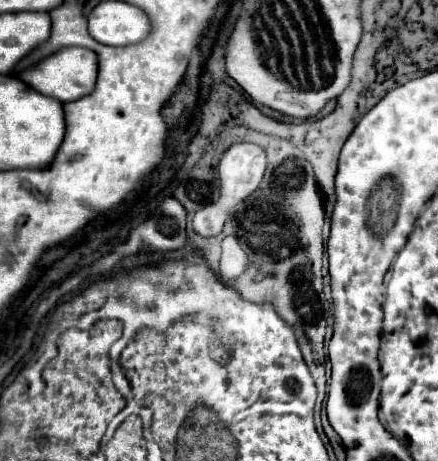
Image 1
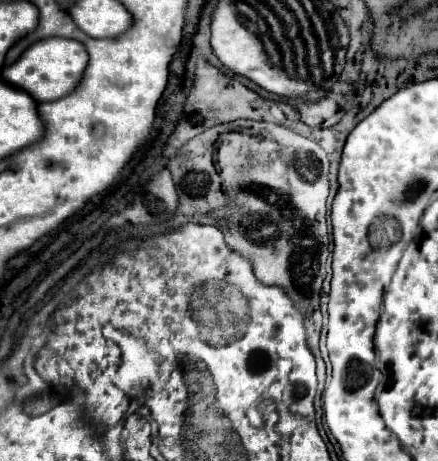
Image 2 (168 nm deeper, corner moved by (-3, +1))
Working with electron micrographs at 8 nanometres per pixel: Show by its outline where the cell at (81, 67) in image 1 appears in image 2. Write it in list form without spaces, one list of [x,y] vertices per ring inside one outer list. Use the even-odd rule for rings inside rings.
[[[56,36],[56,38],[46,38],[32,44],[20,56],[18,62],[2,68],[2,78],[6,78],[8,84],[26,88],[26,92],[30,92],[30,96],[34,96],[34,100],[38,102],[54,102],[76,90],[76,86],[84,76],[86,66],[88,66],[88,52],[84,44]]]

